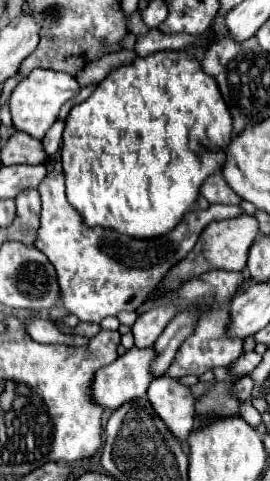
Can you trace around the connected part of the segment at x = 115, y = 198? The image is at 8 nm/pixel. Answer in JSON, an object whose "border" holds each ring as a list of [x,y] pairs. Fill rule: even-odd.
{"border":[[[157,51],[157,53],[151,53],[147,57],[137,57],[137,59],[133,59],[133,63],[113,69],[95,87],[91,97],[85,99],[83,103],[75,105],[69,111],[67,119],[65,119],[61,157],[63,157],[63,173],[65,173],[65,179],[67,179],[67,199],[83,215],[83,221],[85,221],[87,227],[93,227],[93,225],[113,227],[115,231],[131,235],[131,237],[159,237],[159,235],[165,235],[171,229],[175,229],[179,219],[183,219],[183,215],[187,211],[191,211],[191,207],[195,207],[201,183],[211,173],[215,173],[219,169],[219,165],[223,165],[221,147],[231,141],[231,133],[233,133],[231,113],[229,113],[221,93],[219,93],[217,81],[211,75],[203,73],[199,57],[195,57],[193,51]]]}

